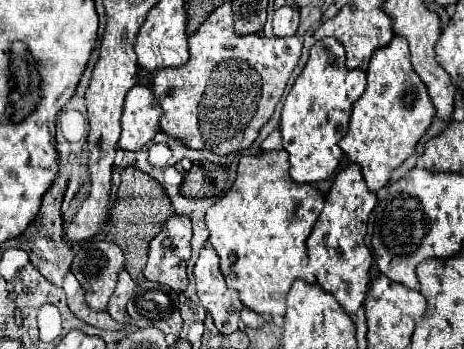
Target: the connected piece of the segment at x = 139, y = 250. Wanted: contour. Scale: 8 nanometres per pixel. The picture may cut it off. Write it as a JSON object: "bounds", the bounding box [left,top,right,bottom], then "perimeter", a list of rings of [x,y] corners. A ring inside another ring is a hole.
{"bounds":[96,166,174,282],"perimeter":[[[128,166],[122,170],[122,182],[116,194],[114,202],[114,214],[110,214],[108,222],[102,226],[102,230],[96,234],[100,240],[110,240],[118,244],[126,256],[126,272],[140,282],[142,280],[142,270],[146,266],[146,256],[148,256],[148,244],[150,240],[162,230],[162,224],[174,214],[174,208],[168,200],[168,194],[164,192],[162,184],[156,182],[152,176],[144,174],[142,170]]]}

